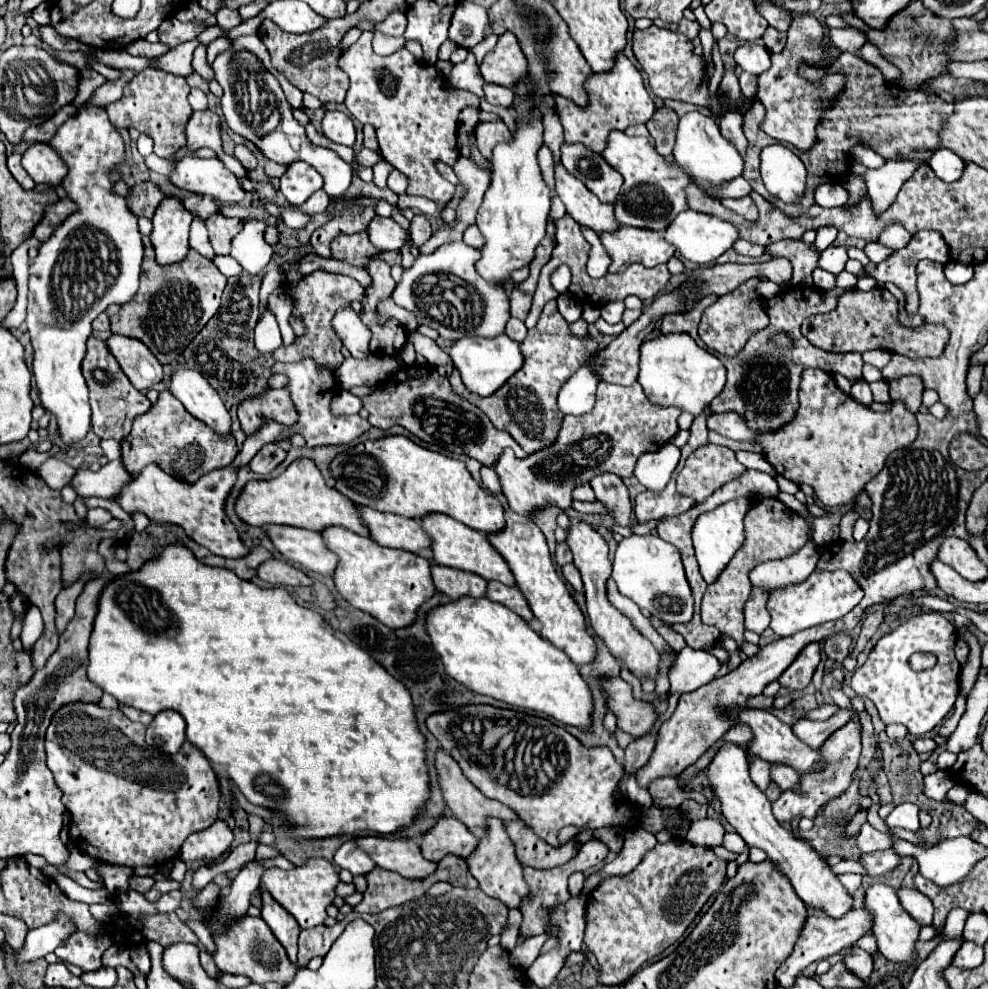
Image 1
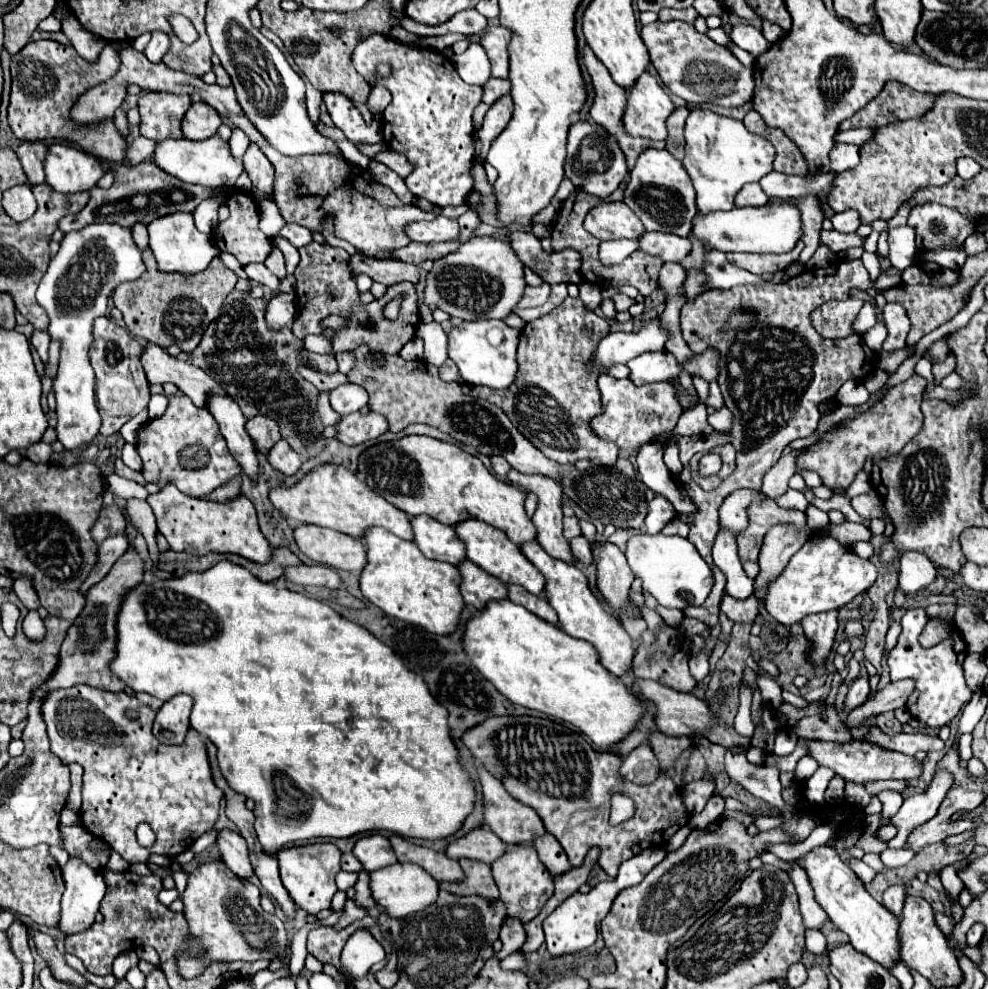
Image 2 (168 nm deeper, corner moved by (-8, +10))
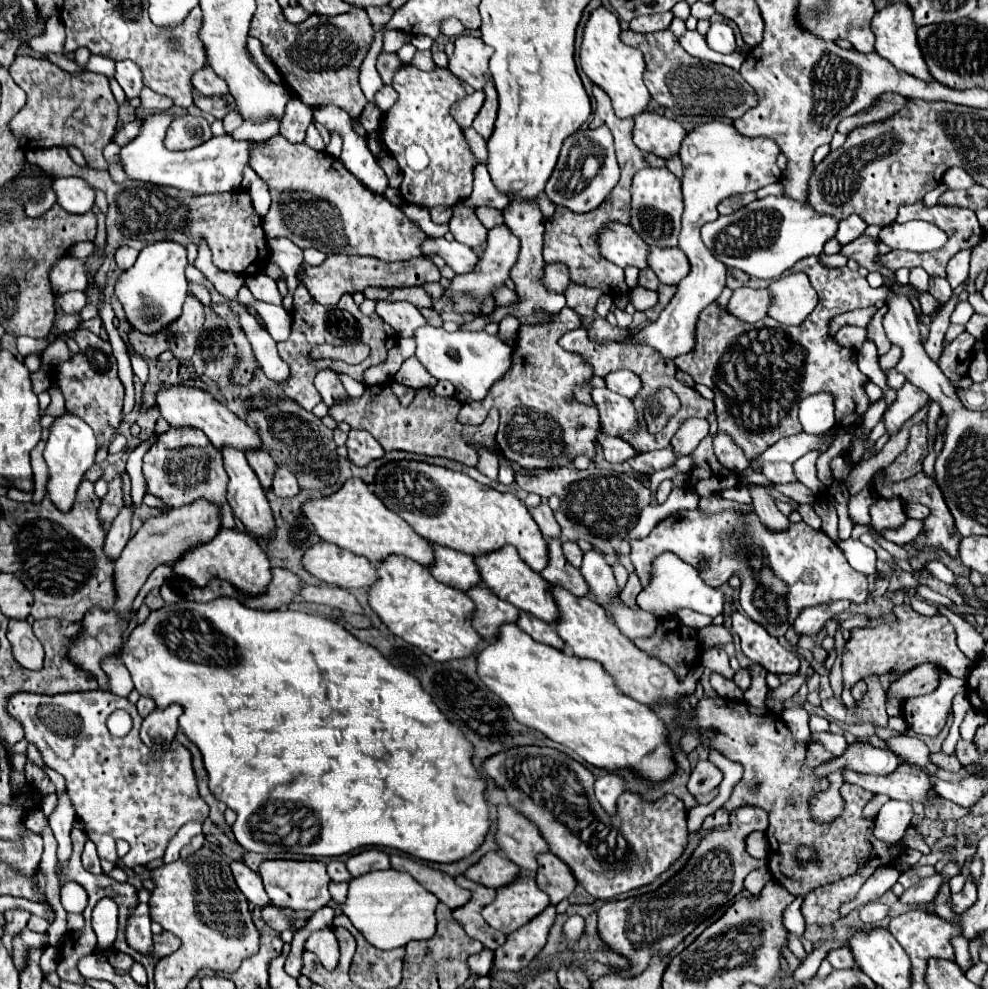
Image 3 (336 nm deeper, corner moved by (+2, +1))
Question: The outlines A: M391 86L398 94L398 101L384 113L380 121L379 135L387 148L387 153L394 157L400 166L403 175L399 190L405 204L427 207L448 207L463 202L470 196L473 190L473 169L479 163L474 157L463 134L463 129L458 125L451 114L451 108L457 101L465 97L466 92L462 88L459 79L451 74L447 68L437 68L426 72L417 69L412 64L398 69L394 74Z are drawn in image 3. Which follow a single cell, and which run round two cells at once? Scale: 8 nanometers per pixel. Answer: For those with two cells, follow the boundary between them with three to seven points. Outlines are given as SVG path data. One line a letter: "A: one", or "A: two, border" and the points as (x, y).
A: one

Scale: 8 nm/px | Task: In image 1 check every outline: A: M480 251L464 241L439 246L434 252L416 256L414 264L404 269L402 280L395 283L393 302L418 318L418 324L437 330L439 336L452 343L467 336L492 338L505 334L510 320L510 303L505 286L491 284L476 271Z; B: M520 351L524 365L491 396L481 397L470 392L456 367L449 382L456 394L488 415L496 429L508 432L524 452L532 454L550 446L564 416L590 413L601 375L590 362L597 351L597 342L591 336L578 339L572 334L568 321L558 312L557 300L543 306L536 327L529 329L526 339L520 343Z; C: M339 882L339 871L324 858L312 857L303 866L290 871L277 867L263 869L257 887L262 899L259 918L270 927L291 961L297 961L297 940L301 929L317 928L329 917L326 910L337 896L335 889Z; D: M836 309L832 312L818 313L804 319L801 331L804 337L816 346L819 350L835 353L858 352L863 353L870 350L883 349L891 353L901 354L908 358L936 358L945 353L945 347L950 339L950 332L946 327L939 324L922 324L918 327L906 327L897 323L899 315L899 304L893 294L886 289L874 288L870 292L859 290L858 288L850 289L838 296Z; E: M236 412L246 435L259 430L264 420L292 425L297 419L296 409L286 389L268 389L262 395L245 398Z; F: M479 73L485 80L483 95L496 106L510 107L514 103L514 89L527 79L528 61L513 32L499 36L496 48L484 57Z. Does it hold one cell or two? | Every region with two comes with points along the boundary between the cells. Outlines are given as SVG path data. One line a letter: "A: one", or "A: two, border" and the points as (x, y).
A: one
B: two, border (589, 361), (587, 360), (559, 388), (556, 395), (556, 406), (563, 416)
C: two, border (261, 893), (265, 890), (275, 899), (293, 917), (300, 929)
D: one
E: one
F: two, border (485, 83), (490, 82), (503, 85), (512, 90)

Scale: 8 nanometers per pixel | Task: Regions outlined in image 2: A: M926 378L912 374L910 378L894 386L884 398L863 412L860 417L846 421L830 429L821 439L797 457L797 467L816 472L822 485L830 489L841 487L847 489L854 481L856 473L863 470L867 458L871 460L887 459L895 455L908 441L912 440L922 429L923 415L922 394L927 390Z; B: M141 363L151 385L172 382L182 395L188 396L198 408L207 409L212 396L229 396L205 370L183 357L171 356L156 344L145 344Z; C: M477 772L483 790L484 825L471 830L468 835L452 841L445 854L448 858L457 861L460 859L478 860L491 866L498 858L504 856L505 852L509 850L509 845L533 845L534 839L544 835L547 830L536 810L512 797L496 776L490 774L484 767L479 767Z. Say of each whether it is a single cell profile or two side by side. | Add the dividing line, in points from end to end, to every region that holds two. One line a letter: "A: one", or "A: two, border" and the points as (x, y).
A: one
B: one
C: two, border (484, 825), (496, 834), (508, 845)

